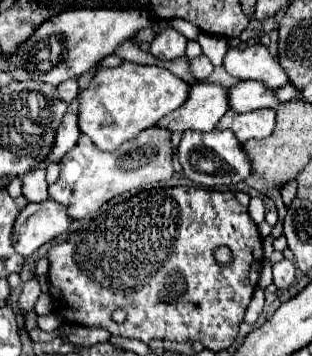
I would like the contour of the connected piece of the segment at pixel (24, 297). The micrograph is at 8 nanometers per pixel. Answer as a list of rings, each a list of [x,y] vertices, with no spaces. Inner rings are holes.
[[[32,277],[30,281],[26,281],[24,291],[22,291],[22,295],[20,295],[20,301],[18,301],[18,303],[20,303],[20,311],[26,313],[26,311],[34,309],[34,303],[36,303],[38,295],[40,295],[40,283],[38,283],[36,277]]]

